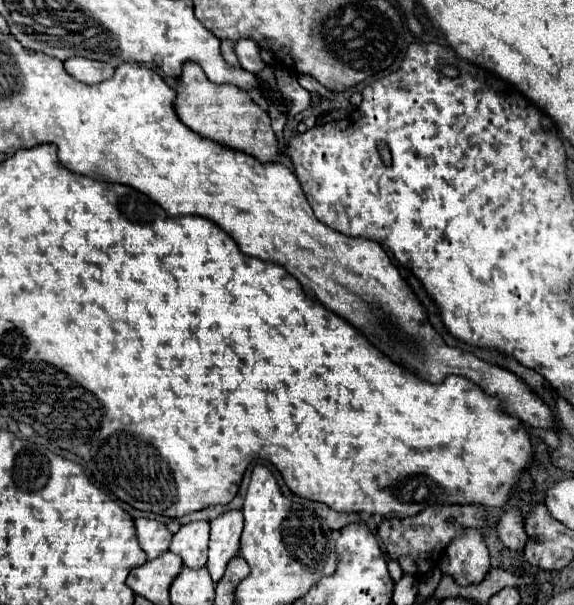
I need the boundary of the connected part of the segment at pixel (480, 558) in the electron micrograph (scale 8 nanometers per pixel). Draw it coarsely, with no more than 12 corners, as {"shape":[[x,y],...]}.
{"shape":[[480,531],[444,551],[440,571],[458,585],[482,583],[490,555]]}

